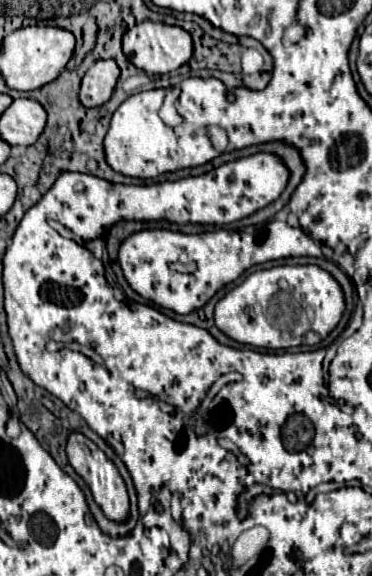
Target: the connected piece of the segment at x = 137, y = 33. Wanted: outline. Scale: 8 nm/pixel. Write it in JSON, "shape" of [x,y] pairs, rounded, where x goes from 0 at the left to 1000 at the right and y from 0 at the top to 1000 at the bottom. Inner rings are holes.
{"shape":[[[390,35],[390,38],[363,42],[358,49],[347,49],[331,59],[325,80],[331,80],[331,94],[341,97],[341,104],[358,108],[358,115],[390,122],[395,128],[465,125],[481,115],[492,115],[513,101],[513,90],[519,90],[519,69],[513,69],[508,56],[497,56],[481,45],[417,42],[406,35]]]}

